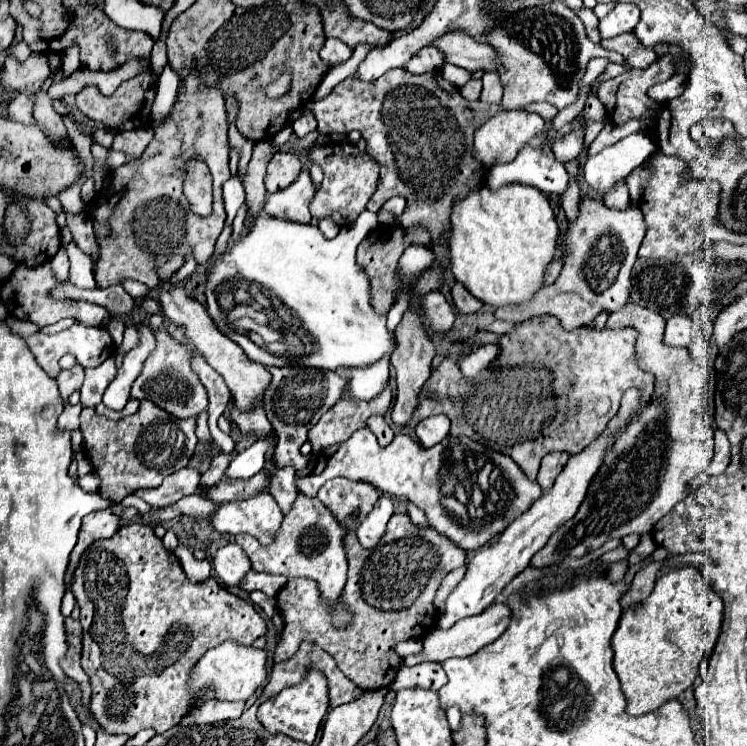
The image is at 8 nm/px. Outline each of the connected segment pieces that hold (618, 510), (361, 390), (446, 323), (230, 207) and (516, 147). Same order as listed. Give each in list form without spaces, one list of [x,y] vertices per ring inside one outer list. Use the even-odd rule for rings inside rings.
[[[629,304],[613,312],[605,326],[631,326],[639,332],[639,366],[655,374],[655,398],[617,438],[605,464],[593,478],[579,512],[531,558],[533,568],[555,566],[565,558],[583,558],[611,538],[651,532],[691,488],[697,490],[707,480],[707,464],[713,458],[713,430],[705,422],[705,368],[691,360],[687,348],[669,348],[663,344],[665,320],[653,310]]]
[[[381,360],[369,368],[347,370],[347,396],[353,400],[377,398],[389,382],[389,362]]]
[[[433,290],[423,298],[421,312],[433,332],[447,332],[453,326],[453,310],[441,290]]]
[[[229,178],[223,186],[223,200],[225,200],[225,212],[227,212],[227,224],[233,224],[233,218],[237,210],[245,204],[245,190],[239,182],[239,178]]]
[[[503,110],[489,118],[477,132],[475,132],[475,144],[473,144],[473,156],[483,162],[487,168],[495,164],[511,162],[519,150],[533,142],[537,134],[541,134],[545,128],[545,120],[539,114],[533,112],[519,112],[519,110]]]

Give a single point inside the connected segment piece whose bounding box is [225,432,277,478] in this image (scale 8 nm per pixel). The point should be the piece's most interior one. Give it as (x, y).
(246, 463)

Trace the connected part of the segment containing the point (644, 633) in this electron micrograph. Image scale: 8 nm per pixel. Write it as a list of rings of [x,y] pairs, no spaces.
[[[695,566],[675,568],[665,572],[657,578],[653,592],[645,602],[639,602],[633,608],[625,608],[619,620],[619,626],[613,634],[611,646],[613,646],[613,666],[621,680],[621,690],[627,698],[627,712],[633,716],[647,714],[659,706],[663,706],[669,700],[675,700],[679,694],[683,694],[689,686],[695,684],[701,662],[713,654],[713,646],[721,634],[721,622],[723,622],[725,606],[717,592],[705,582],[703,574]]]

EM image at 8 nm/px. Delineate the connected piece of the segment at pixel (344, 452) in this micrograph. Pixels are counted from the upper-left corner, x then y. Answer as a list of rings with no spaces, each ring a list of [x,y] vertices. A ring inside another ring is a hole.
[[[359,428],[351,434],[349,440],[321,450],[317,454],[317,464],[315,464],[313,472],[307,474],[305,478],[297,480],[297,488],[305,496],[313,498],[313,496],[317,496],[319,488],[331,478],[345,476],[351,480],[365,480],[365,482],[371,482],[373,486],[377,486],[383,494],[387,492],[391,496],[409,498],[417,508],[421,508],[425,512],[431,526],[437,532],[441,532],[443,536],[447,536],[449,540],[453,540],[459,548],[463,548],[463,550],[481,548],[491,538],[481,538],[481,536],[477,536],[477,532],[473,528],[465,528],[461,522],[457,522],[445,510],[445,506],[441,502],[445,498],[445,494],[441,492],[441,478],[439,478],[439,470],[443,466],[442,454],[440,443],[433,448],[423,448],[409,434],[395,434],[395,438],[389,446],[381,447],[375,434],[369,428]]]

